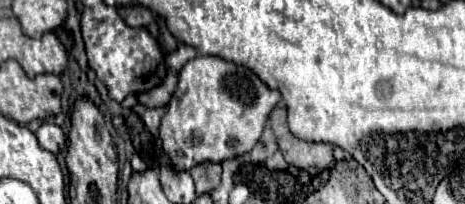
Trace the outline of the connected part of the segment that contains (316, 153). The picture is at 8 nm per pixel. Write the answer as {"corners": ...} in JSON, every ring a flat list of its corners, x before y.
{"corners":[[277,106,271,112,269,120,271,120,273,134,277,138,279,150,281,150,281,154,285,156,285,160,291,166,295,166,299,170,305,170,311,176,315,176,315,174,319,174,319,172,335,166,333,146,327,146,327,144,309,144,309,142,297,140,289,132,289,128,287,128,287,110,283,106]]}

